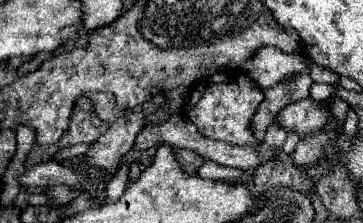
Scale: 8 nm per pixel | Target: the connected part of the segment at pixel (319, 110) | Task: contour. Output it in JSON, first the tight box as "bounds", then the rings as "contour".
{"bounds":[279,96,329,138],"contour":[[[311,96],[285,106],[279,112],[279,120],[287,132],[297,132],[301,138],[309,136],[315,128],[321,128],[329,120],[329,102],[317,102]]]}

